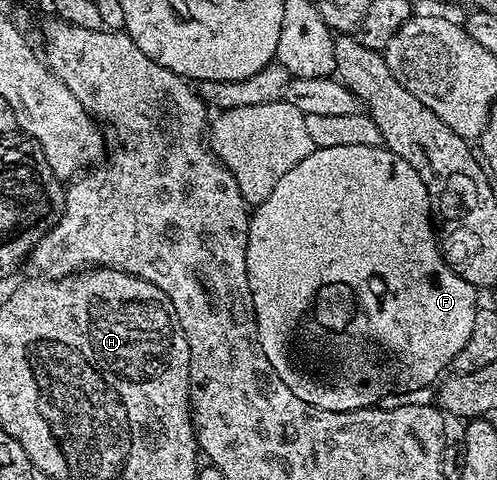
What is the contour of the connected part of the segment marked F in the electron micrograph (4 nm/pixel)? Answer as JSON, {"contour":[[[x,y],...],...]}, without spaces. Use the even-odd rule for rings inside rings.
{"contour":[[[378,145],[312,150],[310,156],[294,164],[294,168],[290,168],[290,172],[286,172],[286,176],[282,176],[282,180],[274,184],[274,192],[270,192],[270,196],[266,196],[266,200],[262,200],[262,204],[251,211],[248,220],[246,272],[250,280],[258,340],[262,344],[262,352],[266,352],[266,360],[270,360],[282,384],[286,384],[286,388],[290,388],[290,392],[294,392],[298,400],[314,404],[314,408],[326,408],[330,412],[367,410],[383,403],[383,398],[388,394],[387,388],[380,386],[380,365],[387,358],[396,362],[402,377],[408,378],[410,389],[420,390],[432,381],[435,383],[451,367],[454,356],[462,352],[466,339],[474,329],[478,290],[458,277],[449,263],[448,266],[444,263],[444,258],[436,247],[436,234],[432,231],[432,218],[428,215],[428,210],[430,211],[430,199],[426,184],[422,184],[418,172],[414,172],[414,168],[410,168],[410,164],[402,160],[402,156]]]}

